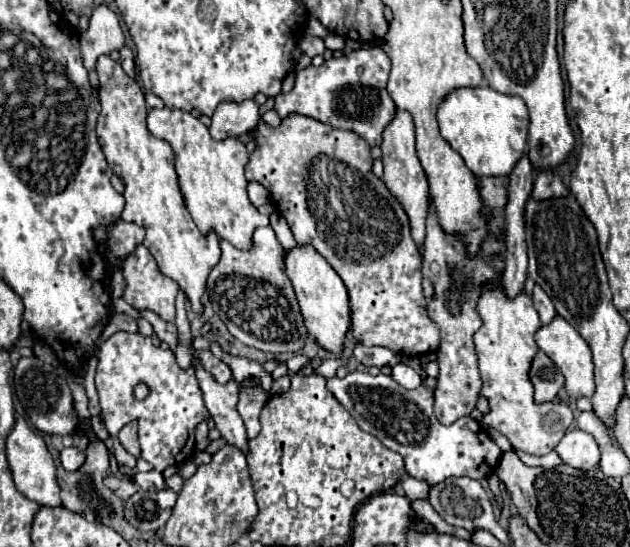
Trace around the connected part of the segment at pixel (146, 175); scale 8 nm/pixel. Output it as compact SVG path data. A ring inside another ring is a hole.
M109 55L99 57L97 73L101 81L101 113L97 119L97 137L109 167L125 183L125 209L121 213L121 219L133 221L147 231L143 245L155 257L159 271L165 277L177 281L179 289L183 289L187 295L193 313L201 315L201 297L205 293L209 271L219 263L221 257L219 237L213 231L203 235L185 209L173 167L173 149L167 141L149 135L145 123L147 105L141 87Z

